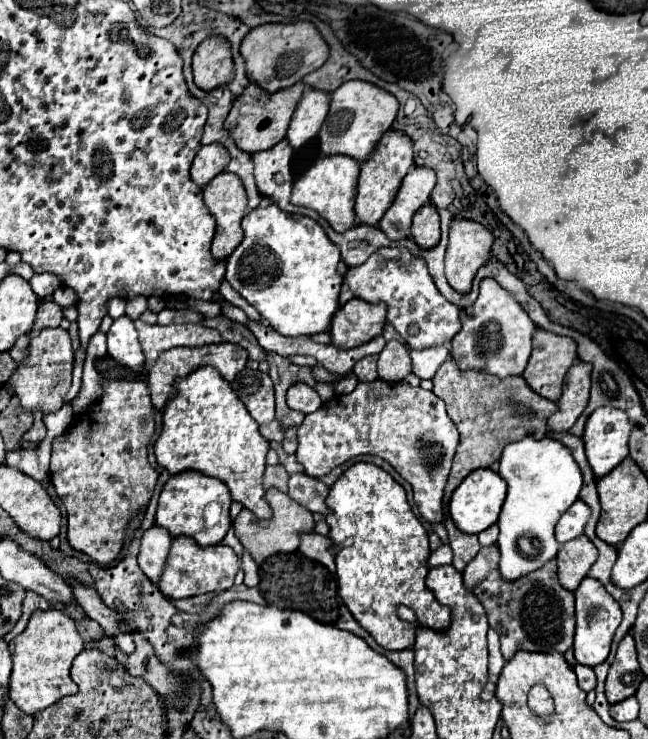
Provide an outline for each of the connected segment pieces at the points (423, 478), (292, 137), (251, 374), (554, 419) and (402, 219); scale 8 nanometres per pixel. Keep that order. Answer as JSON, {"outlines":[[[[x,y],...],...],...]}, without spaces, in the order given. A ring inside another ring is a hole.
{"outlines":[[[[372,381],[358,383],[356,389],[348,395],[336,395],[328,403],[324,403],[318,411],[306,415],[304,423],[298,429],[298,449],[296,461],[306,467],[306,475],[322,477],[330,473],[336,465],[346,463],[356,455],[378,455],[386,459],[410,485],[414,491],[414,501],[420,509],[420,515],[426,521],[442,521],[442,495],[446,487],[446,479],[452,469],[452,459],[458,447],[460,435],[454,421],[448,417],[444,401],[436,397],[432,391],[424,391],[422,387],[412,387],[404,381]]],[[[306,89],[292,115],[286,141],[298,149],[320,131],[330,107],[330,95],[316,89]]],[[[242,369],[232,381],[232,389],[258,425],[274,419],[274,387],[268,373]]],[[[576,361],[566,373],[558,411],[548,419],[548,427],[552,431],[568,431],[582,415],[590,395],[590,373],[592,365],[586,361]]],[[[414,167],[404,179],[402,185],[390,205],[390,209],[382,215],[378,227],[390,237],[390,241],[398,241],[410,235],[410,223],[414,213],[430,201],[430,193],[436,185],[436,173],[428,167]]]]}

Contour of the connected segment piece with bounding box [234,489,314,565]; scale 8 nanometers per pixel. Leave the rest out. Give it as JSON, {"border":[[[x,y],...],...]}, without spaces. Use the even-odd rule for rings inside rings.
{"border":[[[268,489],[266,491],[266,501],[268,501],[268,505],[272,509],[272,517],[270,519],[256,519],[248,509],[242,509],[240,515],[234,519],[236,537],[240,539],[244,549],[250,551],[252,559],[258,565],[264,563],[274,553],[292,553],[292,551],[296,551],[298,543],[300,543],[300,539],[298,539],[300,533],[310,533],[314,529],[312,513],[308,509],[302,509],[302,505],[292,501],[280,489]]]}

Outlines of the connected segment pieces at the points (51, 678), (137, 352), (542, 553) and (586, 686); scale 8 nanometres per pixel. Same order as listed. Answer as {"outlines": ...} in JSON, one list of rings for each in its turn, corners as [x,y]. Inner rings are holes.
{"outlines":[[[[58,609],[34,611],[26,629],[12,641],[12,673],[10,673],[10,699],[28,715],[42,711],[58,699],[76,693],[76,683],[70,679],[70,665],[84,649],[76,623]]],[[[128,315],[114,319],[108,331],[108,353],[122,365],[130,369],[140,369],[144,365],[144,353],[138,343],[138,333],[134,321]]],[[[526,437],[516,443],[508,443],[500,457],[498,475],[508,485],[508,495],[502,505],[498,517],[498,549],[502,553],[500,559],[500,575],[506,581],[514,581],[538,567],[542,567],[548,559],[558,553],[558,543],[554,539],[554,525],[558,523],[560,515],[578,499],[582,489],[582,471],[574,461],[570,449],[556,439],[544,437],[540,441]],[[530,537],[534,549],[538,551],[536,557],[528,557],[520,551],[518,539]]],[[[576,665],[574,671],[576,671],[576,675],[578,675],[578,685],[580,685],[580,689],[584,689],[584,691],[588,693],[588,691],[592,691],[592,689],[596,687],[596,675],[594,675],[594,669]]]]}

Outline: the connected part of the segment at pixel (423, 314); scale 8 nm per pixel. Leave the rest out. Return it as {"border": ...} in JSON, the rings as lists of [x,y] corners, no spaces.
{"border":[[[380,247],[368,257],[366,263],[348,267],[344,283],[350,291],[368,303],[386,303],[386,321],[404,337],[410,349],[426,349],[434,345],[446,345],[460,329],[460,309],[446,301],[434,285],[426,261],[412,255],[406,247]]]}

